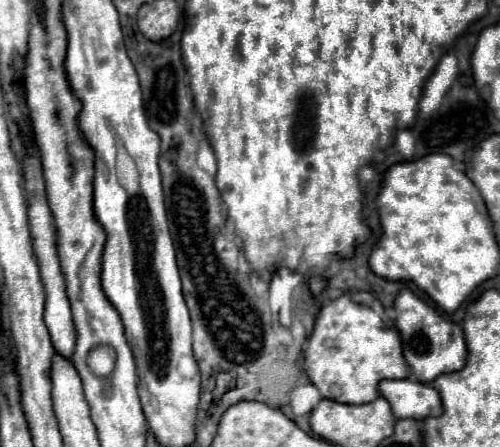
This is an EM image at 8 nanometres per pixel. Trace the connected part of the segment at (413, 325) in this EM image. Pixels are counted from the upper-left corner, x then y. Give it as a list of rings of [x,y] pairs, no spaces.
[[[404,289],[394,303],[396,311],[396,325],[402,337],[402,347],[404,347],[404,357],[410,365],[412,379],[432,383],[438,375],[458,371],[466,365],[466,343],[464,343],[464,333],[462,329],[444,319],[434,307],[424,303],[420,297],[416,297],[410,289]]]

